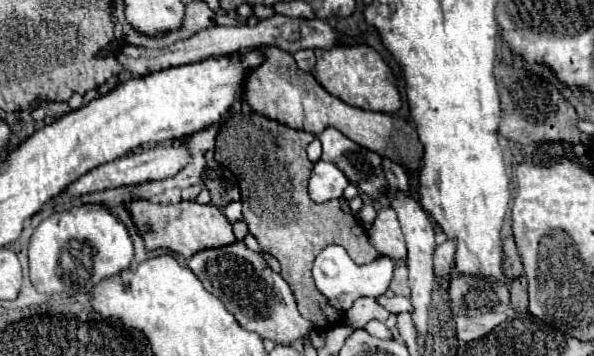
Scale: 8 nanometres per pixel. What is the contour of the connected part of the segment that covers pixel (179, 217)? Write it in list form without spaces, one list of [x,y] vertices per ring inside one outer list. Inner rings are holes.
[[[131,200],[131,202],[125,202],[125,206],[147,250],[165,248],[183,258],[191,258],[195,252],[203,248],[219,248],[219,246],[227,246],[235,242],[229,220],[213,204],[197,204],[197,202],[185,200],[173,206],[163,206],[163,204],[155,204],[149,200]]]

